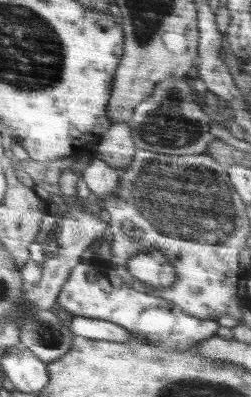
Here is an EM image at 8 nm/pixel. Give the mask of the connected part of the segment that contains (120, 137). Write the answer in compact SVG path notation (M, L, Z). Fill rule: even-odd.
M115 123L100 136L92 151L109 166L122 170L131 166L137 149L128 123Z

